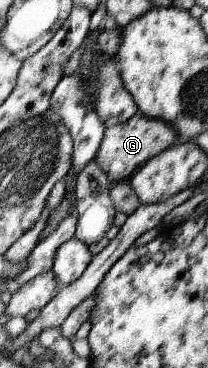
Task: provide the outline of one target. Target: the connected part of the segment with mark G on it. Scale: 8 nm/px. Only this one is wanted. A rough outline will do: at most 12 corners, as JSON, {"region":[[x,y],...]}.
{"region":[[141,112],[106,128],[96,163],[129,181],[178,143],[176,129]]}

